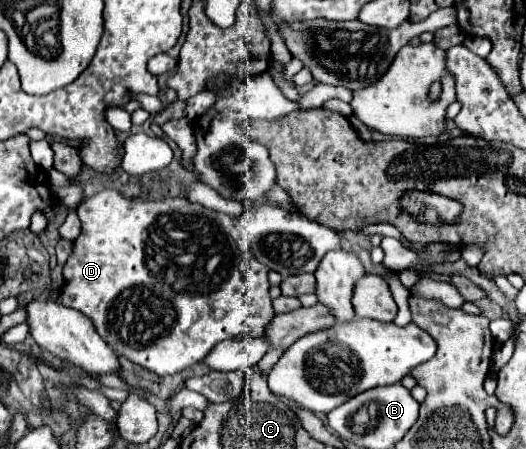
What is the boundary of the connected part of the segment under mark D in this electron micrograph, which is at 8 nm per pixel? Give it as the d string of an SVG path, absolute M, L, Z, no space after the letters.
M102 188L98 194L86 198L80 206L78 206L78 218L82 222L82 232L74 242L74 252L68 258L66 266L64 266L64 278L66 284L62 288L62 296L60 302L68 308L74 308L82 314L86 314L98 334L106 340L106 344L116 352L126 356L128 360L132 360L134 364L140 364L142 368L148 368L150 372L156 372L158 376L166 376L166 374L176 374L184 368L190 368L198 362L202 362L206 358L206 354L222 340L230 338L230 336L240 336L246 334L246 326L250 322L250 336L262 336L264 328L272 322L274 318L274 308L272 308L272 298L268 294L268 268L262 268L262 264L258 264L254 258L246 260L242 258L242 252L238 250L236 240L232 238L230 232L234 232L234 220L228 214L216 212L216 210L208 210L200 204L188 202L186 198L156 198L156 200L126 200L118 194L118 190L114 188Z

